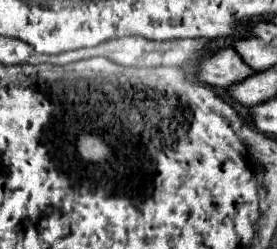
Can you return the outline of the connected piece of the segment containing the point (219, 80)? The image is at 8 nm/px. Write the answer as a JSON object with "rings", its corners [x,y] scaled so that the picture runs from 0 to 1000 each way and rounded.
{"rings":[[[809,193],[780,209],[758,233],[729,241],[722,265],[722,321],[758,345],[830,353],[888,313],[924,297],[917,273],[903,273],[866,217],[852,217],[845,193]]]}

